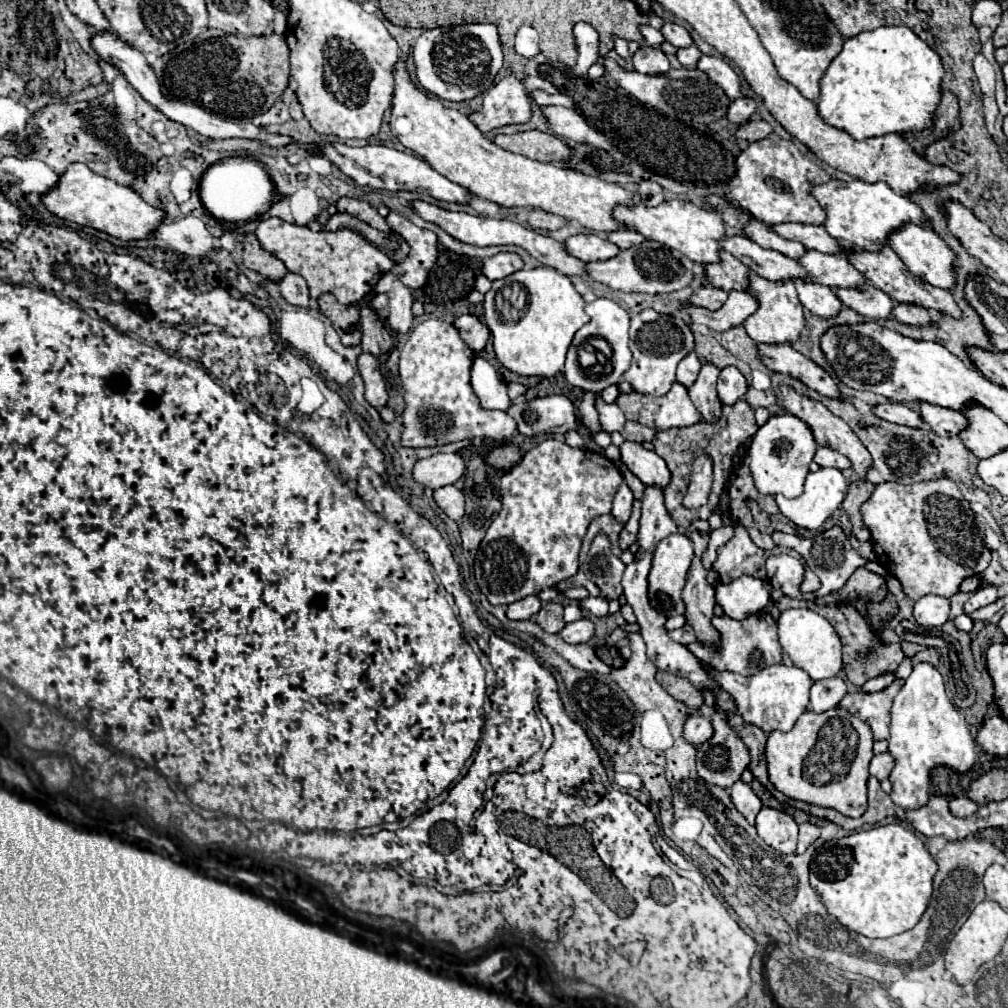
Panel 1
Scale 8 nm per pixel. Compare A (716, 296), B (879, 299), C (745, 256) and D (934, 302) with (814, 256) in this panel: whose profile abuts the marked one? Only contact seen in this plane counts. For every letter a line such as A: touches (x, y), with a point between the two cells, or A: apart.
A: apart
B: touches (850, 288)
C: touches (806, 270)
D: touches (857, 268)

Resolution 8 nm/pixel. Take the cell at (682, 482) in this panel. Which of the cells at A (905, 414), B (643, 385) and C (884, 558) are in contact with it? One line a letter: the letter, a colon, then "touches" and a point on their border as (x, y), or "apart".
A: apart
B: apart
C: apart

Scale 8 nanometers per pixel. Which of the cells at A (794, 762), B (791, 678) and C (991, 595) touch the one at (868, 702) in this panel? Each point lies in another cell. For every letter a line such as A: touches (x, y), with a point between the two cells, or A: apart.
A: touches (860, 718)
B: apart
C: apart

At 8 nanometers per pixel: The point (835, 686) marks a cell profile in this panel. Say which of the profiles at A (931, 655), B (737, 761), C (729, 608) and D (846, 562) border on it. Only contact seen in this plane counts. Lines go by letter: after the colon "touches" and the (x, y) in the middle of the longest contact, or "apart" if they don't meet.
A: apart
B: apart
C: apart
D: apart

